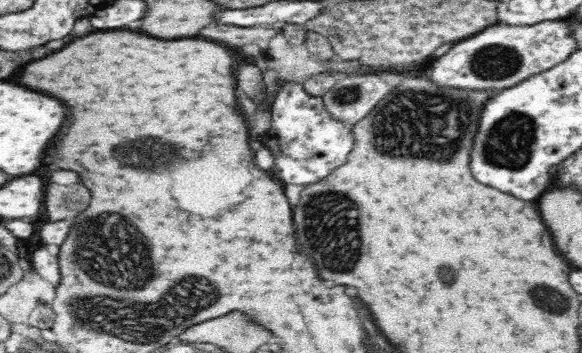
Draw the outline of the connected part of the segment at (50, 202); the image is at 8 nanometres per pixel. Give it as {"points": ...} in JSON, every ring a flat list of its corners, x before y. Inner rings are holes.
{"points":[[50,183,46,189,46,213,50,221,60,221,80,215,90,205,90,191,82,185,58,185]]}

